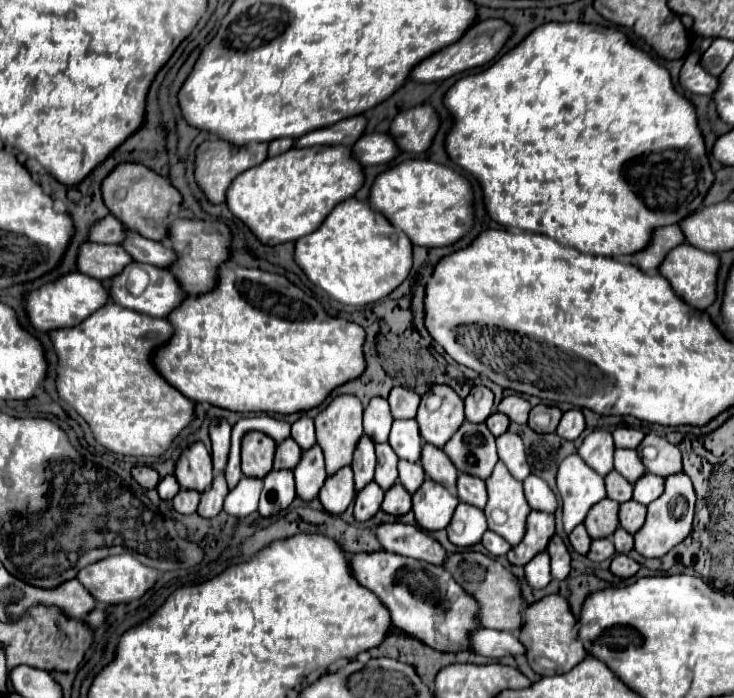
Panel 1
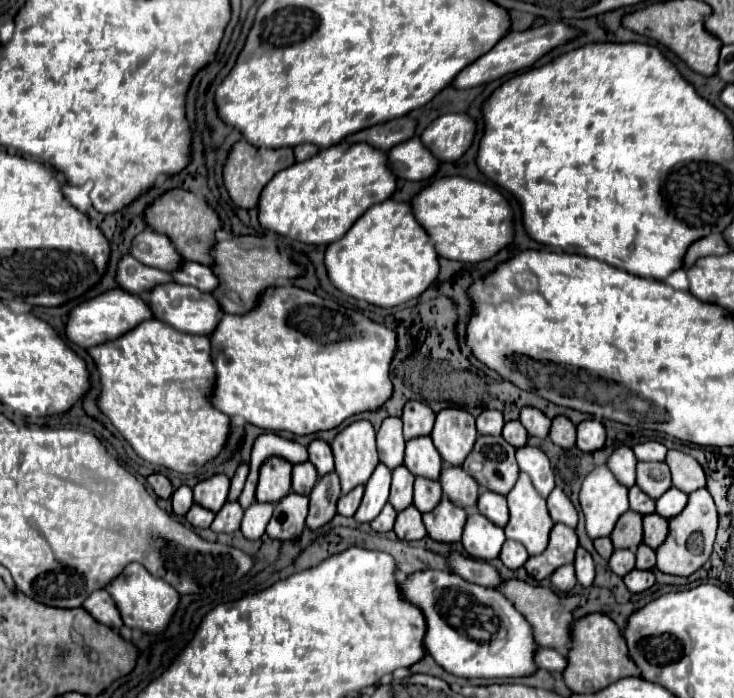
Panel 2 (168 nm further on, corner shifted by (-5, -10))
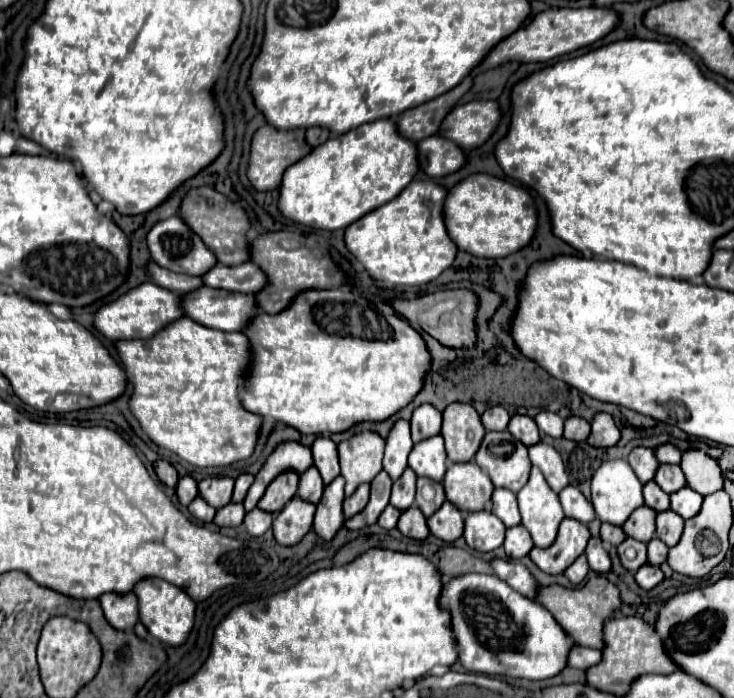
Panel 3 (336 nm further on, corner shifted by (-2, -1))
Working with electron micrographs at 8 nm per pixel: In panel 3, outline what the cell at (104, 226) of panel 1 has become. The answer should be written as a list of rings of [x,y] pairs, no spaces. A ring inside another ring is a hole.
[[[169,217],[165,221],[155,223],[153,229],[147,233],[147,247],[149,247],[149,253],[155,263],[159,263],[161,267],[171,269],[175,273],[203,275],[217,263],[215,255],[205,247],[205,243],[179,217]]]

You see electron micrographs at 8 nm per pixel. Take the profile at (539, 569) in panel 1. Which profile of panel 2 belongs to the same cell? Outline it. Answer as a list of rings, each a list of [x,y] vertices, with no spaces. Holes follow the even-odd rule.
[[[568,564],[568,566],[558,568],[558,572],[554,572],[554,576],[550,576],[550,582],[552,582],[558,590],[562,590],[562,592],[570,592],[570,590],[574,590],[574,586],[578,584],[574,566]]]

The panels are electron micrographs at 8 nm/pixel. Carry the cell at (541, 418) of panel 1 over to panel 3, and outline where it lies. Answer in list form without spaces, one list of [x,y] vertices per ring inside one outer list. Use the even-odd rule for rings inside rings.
[[[567,417],[565,419],[565,429],[563,429],[563,437],[571,439],[571,441],[585,441],[589,437],[589,423],[581,417]]]

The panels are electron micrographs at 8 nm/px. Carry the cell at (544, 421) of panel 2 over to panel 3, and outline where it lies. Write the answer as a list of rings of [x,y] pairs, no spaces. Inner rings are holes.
[[[541,411],[539,415],[535,415],[535,423],[537,423],[539,431],[549,435],[549,437],[561,437],[563,435],[563,419],[551,411]]]

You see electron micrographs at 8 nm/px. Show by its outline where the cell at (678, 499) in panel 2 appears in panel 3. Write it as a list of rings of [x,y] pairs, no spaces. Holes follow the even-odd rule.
[[[683,487],[671,493],[671,511],[681,515],[683,519],[691,519],[693,515],[699,513],[701,501],[703,501],[703,495],[699,495],[697,491],[691,491],[689,487]]]

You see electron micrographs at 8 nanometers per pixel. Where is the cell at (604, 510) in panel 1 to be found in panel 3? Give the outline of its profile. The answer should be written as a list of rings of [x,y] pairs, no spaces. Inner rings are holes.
[[[641,505],[629,515],[629,519],[621,527],[623,527],[627,537],[649,543],[653,539],[653,535],[655,535],[655,515],[657,513],[651,511],[651,507]]]

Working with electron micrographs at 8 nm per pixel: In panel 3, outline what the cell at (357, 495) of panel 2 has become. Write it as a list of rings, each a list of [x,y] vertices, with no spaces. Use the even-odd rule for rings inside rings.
[[[363,483],[363,487],[357,487],[355,489],[355,495],[347,497],[343,501],[343,513],[345,513],[345,519],[353,517],[355,513],[359,513],[369,501],[369,483]]]

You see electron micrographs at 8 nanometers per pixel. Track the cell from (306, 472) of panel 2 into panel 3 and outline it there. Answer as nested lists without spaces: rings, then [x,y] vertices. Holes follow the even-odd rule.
[[[311,465],[307,471],[303,471],[299,475],[299,489],[297,489],[297,495],[303,499],[303,501],[309,501],[309,503],[317,503],[323,495],[323,479],[317,471],[315,465]]]

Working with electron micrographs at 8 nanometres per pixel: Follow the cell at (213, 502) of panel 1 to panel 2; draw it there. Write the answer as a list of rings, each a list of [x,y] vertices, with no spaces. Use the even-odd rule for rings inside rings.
[[[226,502],[226,508],[222,508],[222,512],[216,514],[214,524],[210,526],[214,532],[236,532],[240,528],[244,510],[238,502]]]

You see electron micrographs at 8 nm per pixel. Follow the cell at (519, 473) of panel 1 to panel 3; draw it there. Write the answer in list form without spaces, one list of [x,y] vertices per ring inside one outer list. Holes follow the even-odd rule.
[[[535,443],[529,447],[529,459],[535,467],[539,467],[549,483],[549,487],[559,493],[567,483],[567,473],[565,473],[565,465],[561,461],[561,455],[555,451],[555,447],[547,445],[547,443]]]

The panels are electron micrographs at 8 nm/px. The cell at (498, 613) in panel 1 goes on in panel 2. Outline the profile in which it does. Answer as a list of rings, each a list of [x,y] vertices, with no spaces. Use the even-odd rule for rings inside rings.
[[[506,580],[506,584],[502,584],[502,588],[498,588],[498,592],[506,594],[508,600],[512,600],[514,606],[530,620],[530,624],[534,626],[534,636],[542,648],[554,648],[558,652],[568,652],[574,646],[570,642],[572,640],[572,636],[570,636],[572,622],[574,622],[572,612],[584,604],[584,598],[580,594],[572,594],[568,598],[562,598],[552,588],[532,586],[522,580]]]

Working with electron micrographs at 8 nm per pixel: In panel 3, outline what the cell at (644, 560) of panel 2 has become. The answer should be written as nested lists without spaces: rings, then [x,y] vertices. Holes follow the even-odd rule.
[[[651,539],[651,541],[647,543],[647,563],[651,563],[651,565],[661,565],[661,563],[665,561],[665,557],[667,557],[667,551],[669,551],[669,547],[667,547],[663,541]]]

